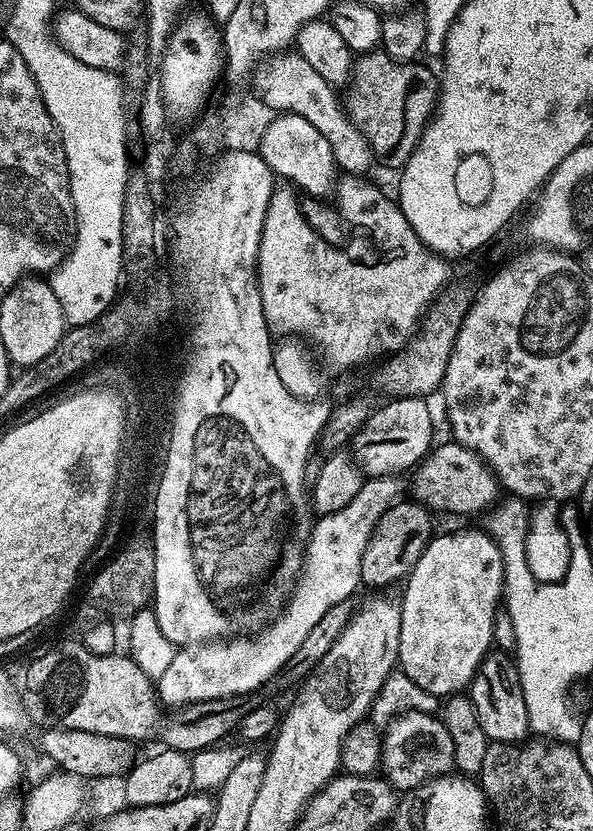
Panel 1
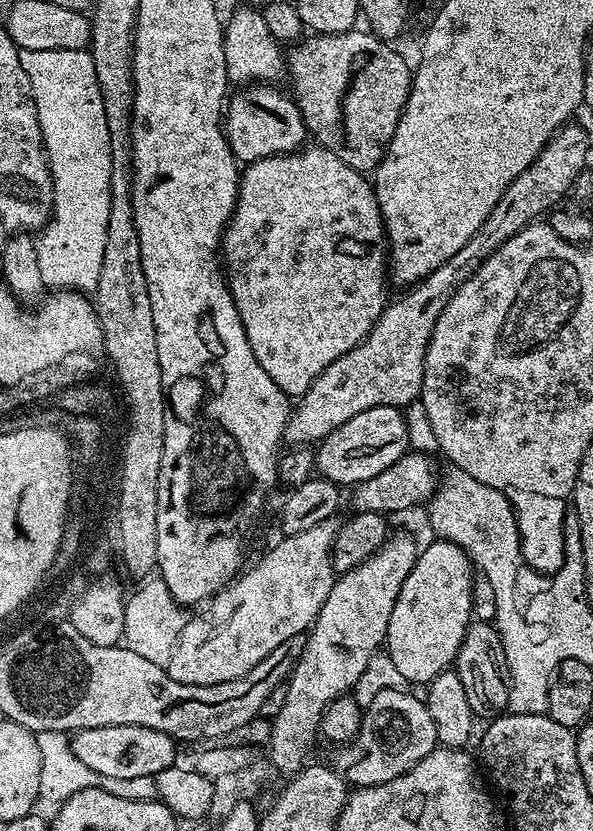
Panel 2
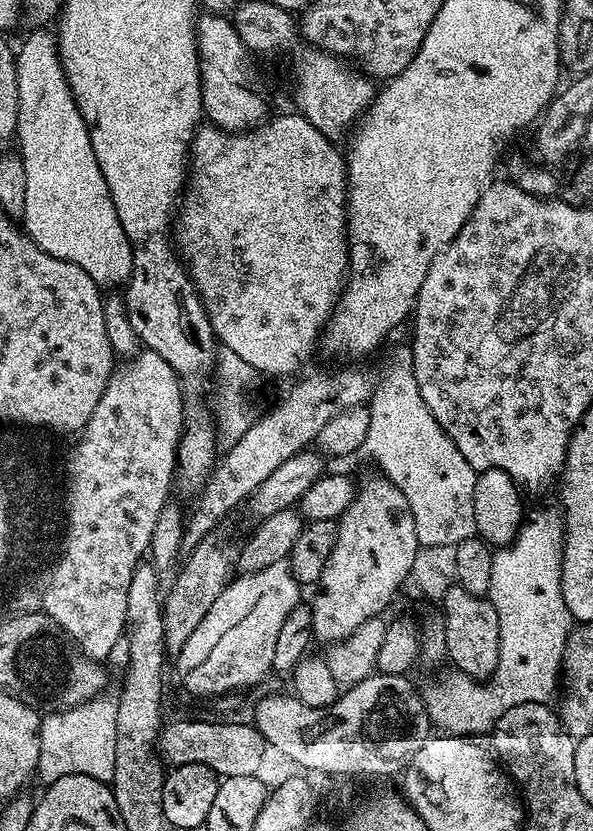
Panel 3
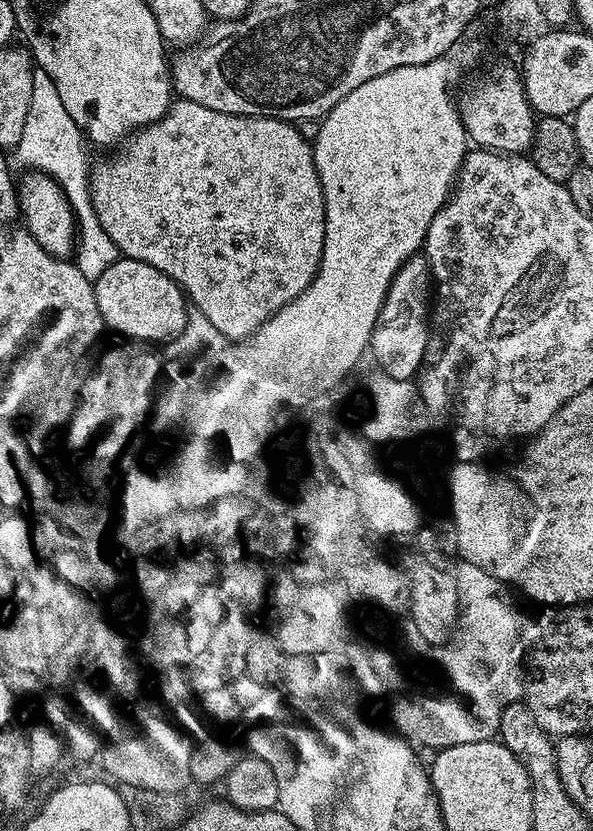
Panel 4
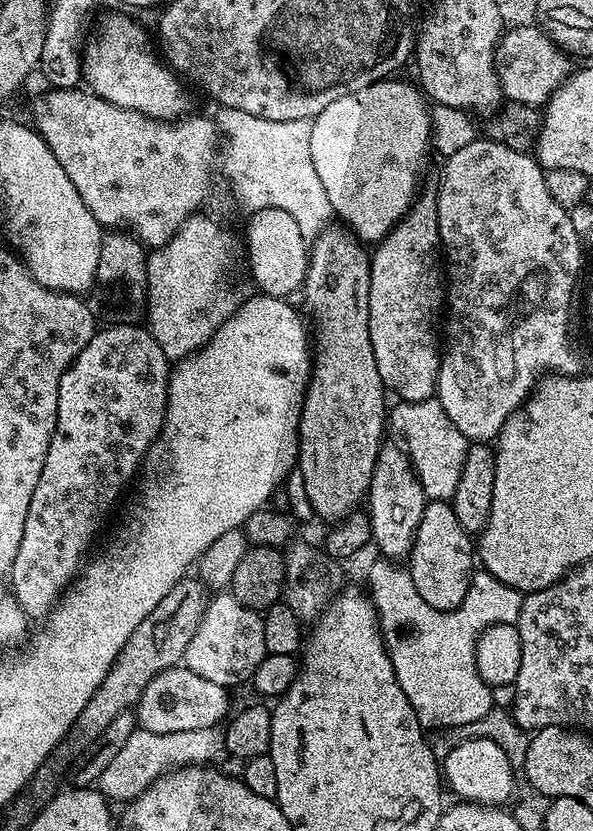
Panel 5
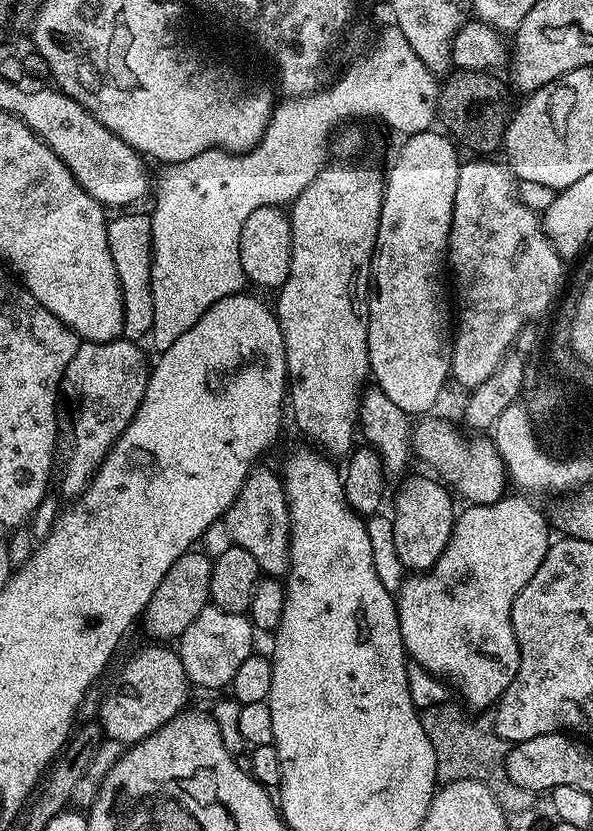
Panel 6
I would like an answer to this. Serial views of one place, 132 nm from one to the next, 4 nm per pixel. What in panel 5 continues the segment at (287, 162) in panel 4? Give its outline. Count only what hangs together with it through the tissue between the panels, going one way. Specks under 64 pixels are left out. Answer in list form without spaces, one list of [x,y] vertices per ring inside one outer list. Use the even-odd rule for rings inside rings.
[[[80,86],[74,88],[52,88],[43,95],[37,95],[34,102],[36,102],[36,105],[32,108],[33,121],[31,120],[31,123],[46,142],[46,146],[50,146],[54,158],[58,158],[58,166],[62,166],[62,170],[66,170],[66,175],[70,178],[70,182],[74,182],[78,194],[82,194],[82,202],[86,202],[90,214],[94,214],[96,221],[105,229],[128,230],[124,228],[133,228],[137,232],[135,235],[141,245],[148,244],[147,247],[149,249],[160,248],[191,216],[197,215],[203,209],[200,207],[207,202],[208,195],[212,192],[212,171],[214,173],[217,171],[218,149],[222,144],[222,133],[216,127],[215,119],[208,117],[207,120],[204,116],[188,114],[178,120],[155,120],[141,112],[131,112],[122,106],[114,106],[100,96],[95,96],[92,91],[85,90]]]

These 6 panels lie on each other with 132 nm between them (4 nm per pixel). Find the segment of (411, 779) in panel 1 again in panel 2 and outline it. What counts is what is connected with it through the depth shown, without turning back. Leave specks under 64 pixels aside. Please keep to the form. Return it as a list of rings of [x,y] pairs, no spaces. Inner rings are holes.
[[[400,686],[382,690],[374,705],[376,720],[365,719],[360,734],[354,741],[356,753],[352,756],[352,780],[356,788],[378,786],[406,774],[422,758],[438,747],[434,719],[425,701],[418,695],[403,692]]]

